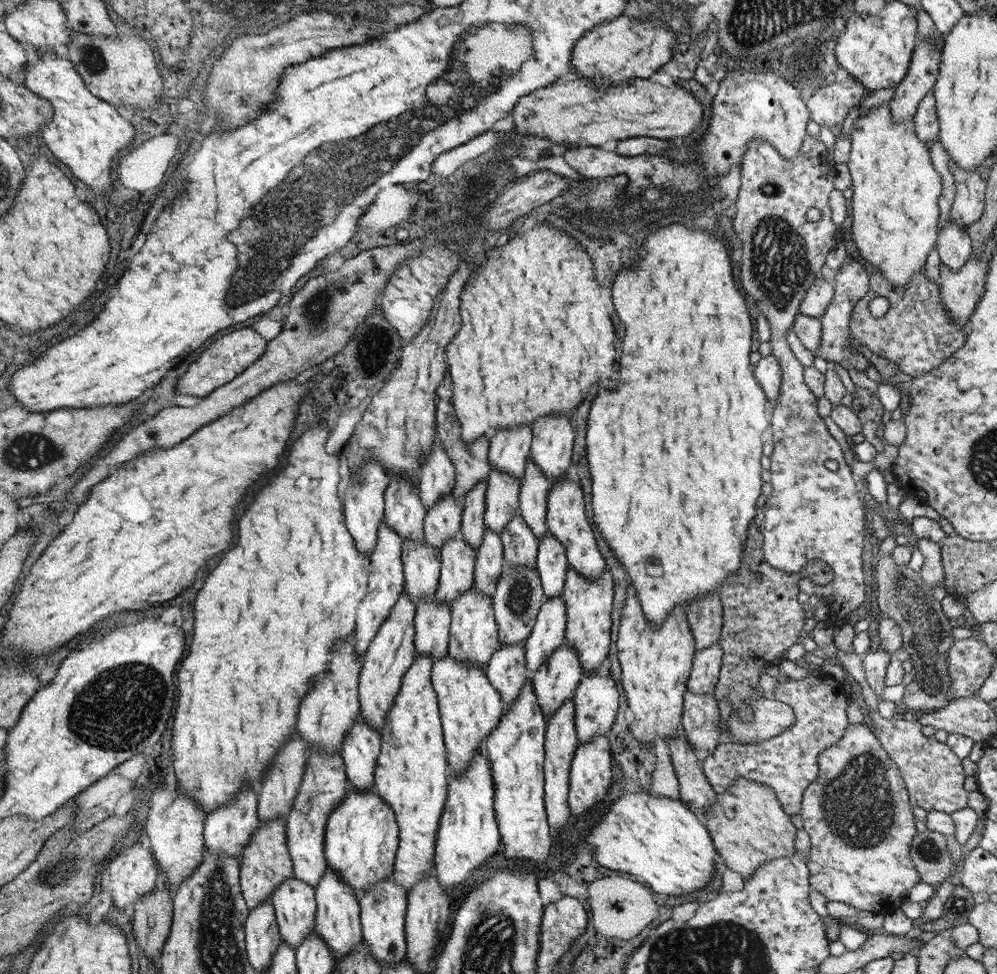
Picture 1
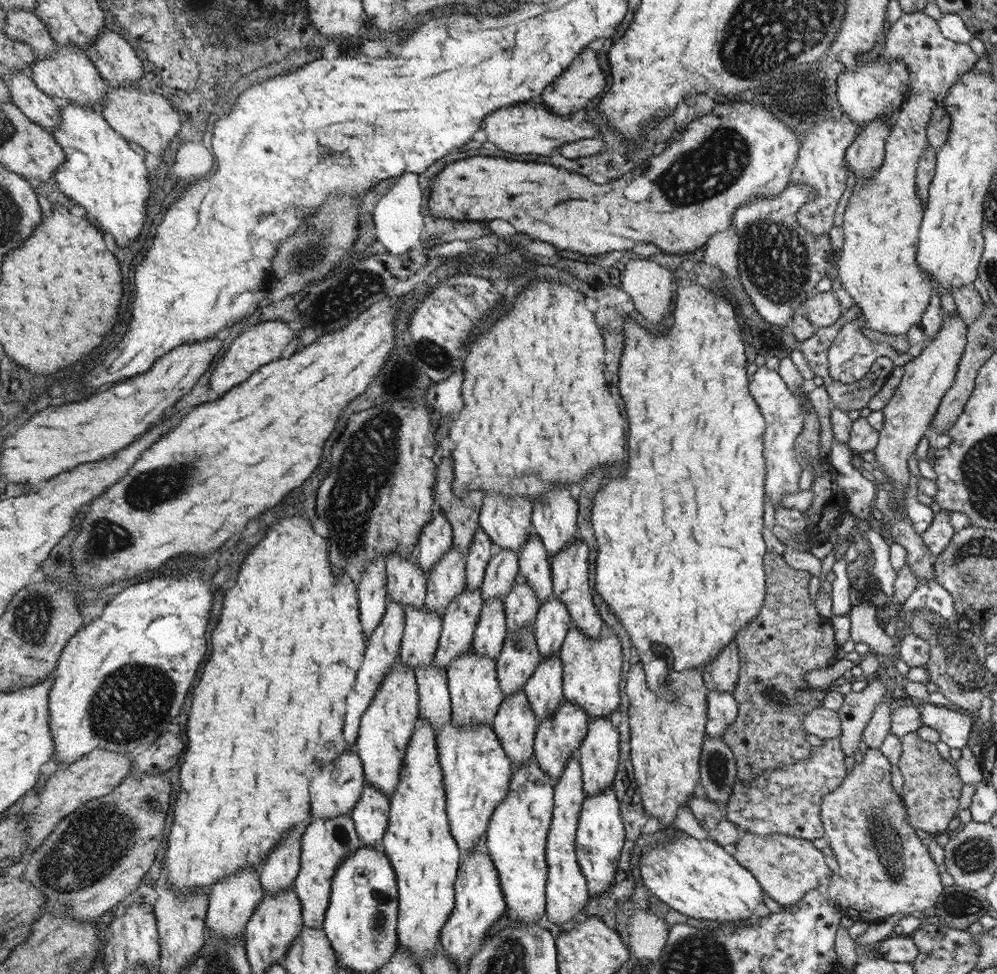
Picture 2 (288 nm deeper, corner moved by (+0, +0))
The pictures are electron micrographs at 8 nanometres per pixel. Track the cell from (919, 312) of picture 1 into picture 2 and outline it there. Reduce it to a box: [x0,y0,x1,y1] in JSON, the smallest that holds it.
[827,316,925,384]

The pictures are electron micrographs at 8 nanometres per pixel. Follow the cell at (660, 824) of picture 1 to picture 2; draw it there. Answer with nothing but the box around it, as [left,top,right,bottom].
[639,834,763,922]

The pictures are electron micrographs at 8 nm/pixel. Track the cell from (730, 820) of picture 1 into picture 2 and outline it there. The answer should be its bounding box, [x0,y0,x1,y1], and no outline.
[733,830,829,908]

